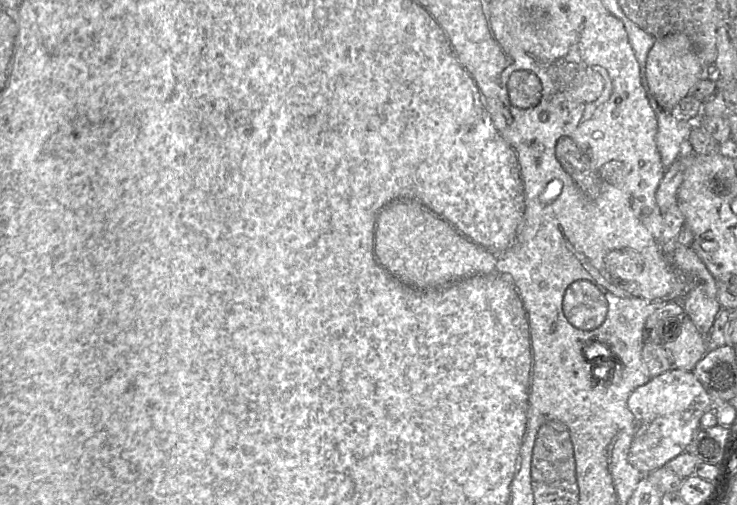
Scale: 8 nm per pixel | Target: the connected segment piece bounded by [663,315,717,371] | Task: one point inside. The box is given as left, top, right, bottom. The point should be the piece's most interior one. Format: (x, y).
(689, 346)

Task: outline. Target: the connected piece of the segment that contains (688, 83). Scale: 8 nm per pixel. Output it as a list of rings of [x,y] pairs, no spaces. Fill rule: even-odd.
[[[673,33],[657,38],[648,53],[646,61],[646,78],[650,92],[660,107],[666,112],[676,112],[680,101],[686,97],[691,88],[704,77],[703,66],[692,40],[682,33]]]

